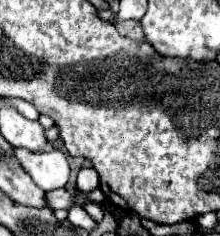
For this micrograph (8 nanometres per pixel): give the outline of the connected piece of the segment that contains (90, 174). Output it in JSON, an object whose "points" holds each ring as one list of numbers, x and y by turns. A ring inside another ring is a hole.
{"points":[[82,168,78,175,76,184,83,192,91,192,99,186,99,175,94,168]]}

